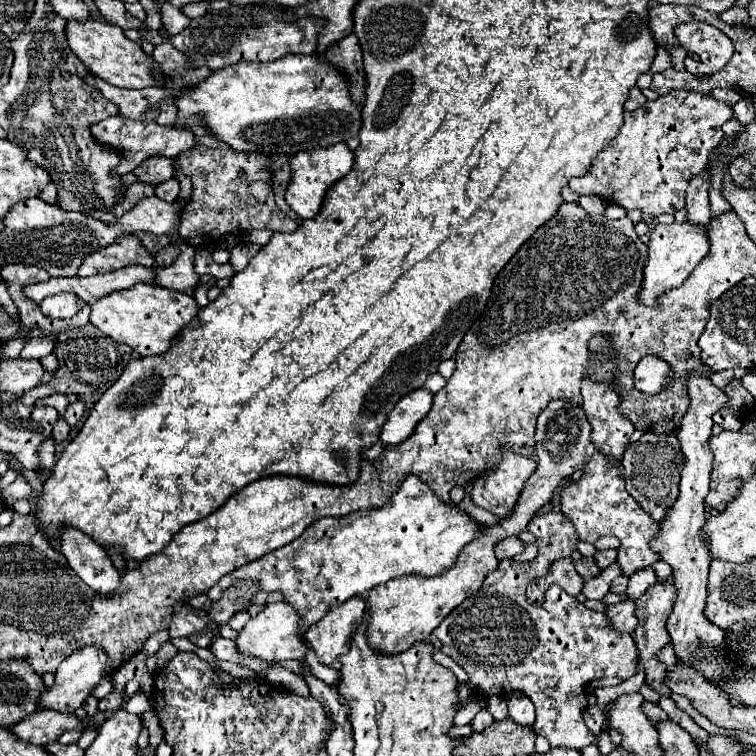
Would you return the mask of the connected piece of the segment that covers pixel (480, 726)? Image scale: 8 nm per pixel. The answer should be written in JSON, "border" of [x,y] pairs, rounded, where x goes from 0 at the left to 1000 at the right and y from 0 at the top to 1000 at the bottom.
{"border":[[[636,938],[636,940],[626,948],[626,954],[623,954],[623,964],[626,964],[626,970],[636,970],[636,967],[642,967],[649,956],[652,956],[649,943],[647,943],[644,938]]]}

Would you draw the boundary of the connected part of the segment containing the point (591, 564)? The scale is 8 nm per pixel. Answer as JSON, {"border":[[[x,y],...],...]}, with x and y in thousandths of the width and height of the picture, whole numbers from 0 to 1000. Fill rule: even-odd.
{"border":[[[771,737],[769,742],[763,742],[763,745],[761,745],[761,753],[763,753],[763,758],[766,758],[771,766],[790,763],[790,761],[792,761],[792,755],[795,755],[784,737]]]}

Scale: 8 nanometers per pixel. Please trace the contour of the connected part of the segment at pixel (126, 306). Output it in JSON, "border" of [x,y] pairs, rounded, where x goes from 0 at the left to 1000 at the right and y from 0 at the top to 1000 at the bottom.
{"border":[[[176,377],[176,382],[160,382],[160,388],[144,388],[144,393],[134,393],[128,398],[123,398],[120,414],[118,414],[118,427],[126,430],[136,443],[147,446],[155,454],[165,454],[171,456],[176,464],[181,464],[184,470],[210,470],[218,467],[229,448],[234,446],[234,440],[253,427],[253,422],[263,414],[263,406],[258,401],[255,393],[229,385],[229,382],[218,382],[210,377]]]}

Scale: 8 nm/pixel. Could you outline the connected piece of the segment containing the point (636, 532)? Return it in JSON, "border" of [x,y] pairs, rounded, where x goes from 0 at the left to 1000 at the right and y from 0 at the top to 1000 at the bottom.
{"border":[[[787,599],[784,607],[774,615],[769,636],[753,642],[742,652],[742,668],[745,681],[758,692],[769,716],[787,718],[798,708],[813,708],[821,716],[816,745],[821,747],[824,761],[837,761],[840,755],[872,742],[872,734],[858,726],[858,716],[866,710],[872,694],[829,652],[821,620],[800,615],[800,604],[795,599]]]}

